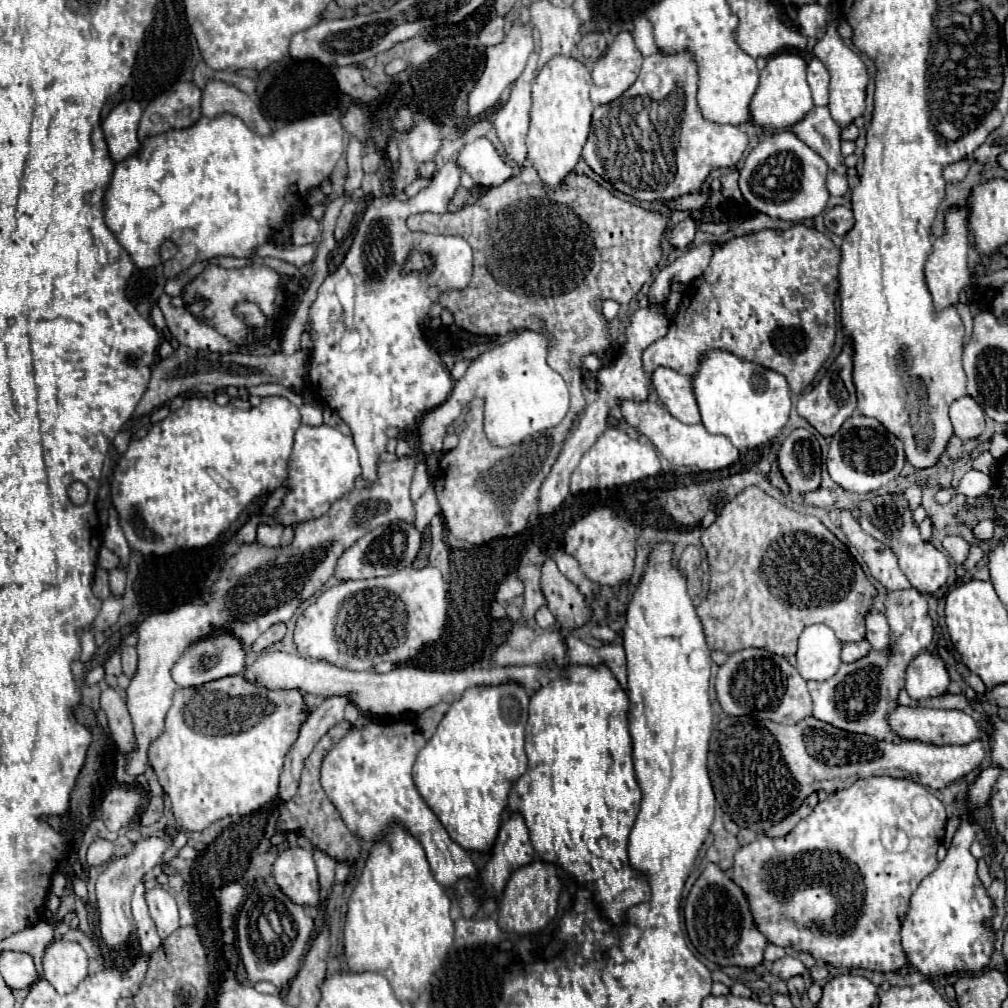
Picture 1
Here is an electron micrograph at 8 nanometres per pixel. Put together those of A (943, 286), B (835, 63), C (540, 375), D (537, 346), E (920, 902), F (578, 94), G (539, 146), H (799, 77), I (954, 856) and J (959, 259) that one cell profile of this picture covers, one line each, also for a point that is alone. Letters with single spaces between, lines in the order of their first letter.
A J
B
C D
E I
F G
H

